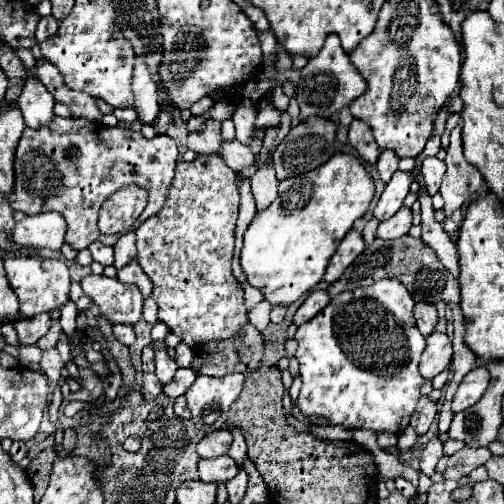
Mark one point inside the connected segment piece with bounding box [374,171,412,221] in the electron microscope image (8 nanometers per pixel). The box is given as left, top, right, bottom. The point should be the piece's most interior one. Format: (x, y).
(395, 193)

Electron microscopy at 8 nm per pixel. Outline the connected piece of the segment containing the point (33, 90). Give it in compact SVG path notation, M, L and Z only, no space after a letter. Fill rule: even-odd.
M28 77L26 85L18 97L18 109L22 111L24 123L32 129L50 125L54 117L54 99L50 99L50 93L38 79Z

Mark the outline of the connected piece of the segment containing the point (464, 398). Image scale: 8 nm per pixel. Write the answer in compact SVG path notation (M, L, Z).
M476 367L472 369L458 385L456 389L456 395L452 399L452 411L454 413L460 413L468 407L472 407L474 403L480 401L480 397L484 395L486 387L490 383L490 375L486 371L486 367Z

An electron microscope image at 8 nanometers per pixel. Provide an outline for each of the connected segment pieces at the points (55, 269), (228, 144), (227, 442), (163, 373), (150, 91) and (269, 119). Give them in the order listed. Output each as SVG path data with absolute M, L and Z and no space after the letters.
M6 255L4 267L10 285L20 299L20 315L34 317L38 313L50 313L52 309L62 309L70 301L70 275L62 261L28 255Z
M232 139L232 141L224 141L222 147L218 149L218 155L224 159L224 163L234 169L240 171L242 167L248 167L254 163L254 153L250 151L248 145L242 145L240 141Z
M218 429L218 431L212 431L210 435L206 435L204 439L198 441L196 453L204 459L220 457L220 455L228 453L230 445L232 445L232 433L228 429Z
M152 347L152 349L154 349L154 361L156 361L156 377L160 379L162 385L166 385L172 381L178 365L174 359L168 357L164 347Z
M136 57L134 65L134 79L132 79L132 89L134 89L134 109L138 113L140 123L154 123L160 107L158 107L158 89L156 83L152 81L152 75L142 61L142 57Z
M270 95L266 99L262 99L262 101L258 101L256 109L258 109L258 117L256 117L254 127L258 131L266 131L270 127L280 127L280 111L272 105Z

